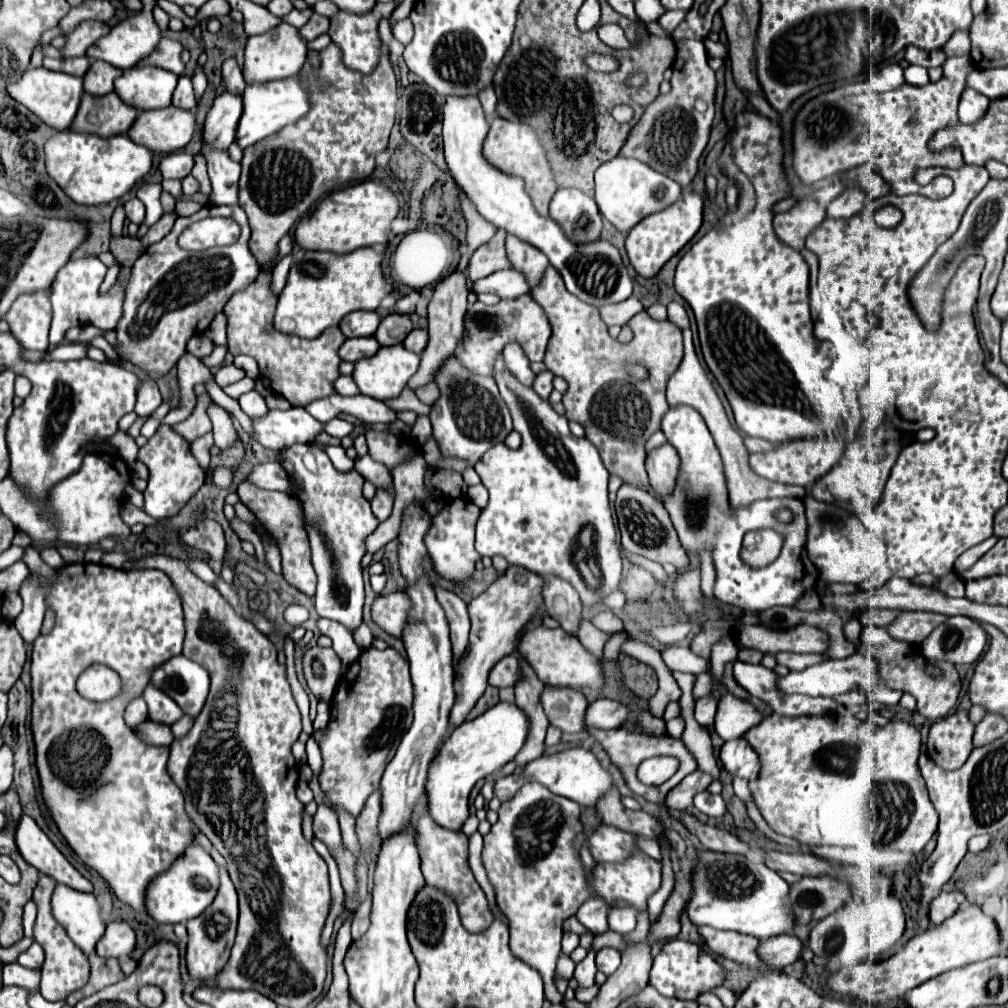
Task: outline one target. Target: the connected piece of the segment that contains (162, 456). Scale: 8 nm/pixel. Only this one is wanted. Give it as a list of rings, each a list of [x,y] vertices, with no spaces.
[[[162,425],[154,437],[138,451],[138,461],[142,461],[150,469],[148,487],[144,491],[144,511],[154,519],[164,519],[176,515],[188,499],[204,485],[206,471],[198,465],[196,457],[190,451],[190,443],[178,435],[172,425]]]

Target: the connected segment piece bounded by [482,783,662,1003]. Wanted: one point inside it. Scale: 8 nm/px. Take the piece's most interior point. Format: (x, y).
(529, 854)

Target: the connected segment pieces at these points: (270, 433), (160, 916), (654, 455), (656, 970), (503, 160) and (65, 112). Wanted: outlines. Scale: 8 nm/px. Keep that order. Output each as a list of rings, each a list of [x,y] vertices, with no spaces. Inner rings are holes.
[[[292,407],[288,411],[268,411],[268,415],[260,421],[254,421],[254,429],[256,429],[256,441],[268,449],[286,449],[292,447],[296,443],[314,443],[316,435],[320,435],[324,431],[324,423],[316,421],[306,409],[302,407]]]
[[[190,843],[186,847],[186,853],[182,853],[170,869],[158,873],[148,885],[144,895],[144,907],[156,923],[186,923],[188,919],[198,917],[212,903],[212,899],[216,897],[216,889],[218,865],[198,843]]]
[[[670,443],[652,449],[646,457],[646,471],[654,495],[658,499],[670,495],[676,487],[676,479],[680,471],[680,457],[676,449]]]
[[[670,939],[662,951],[654,957],[654,965],[650,971],[650,983],[664,995],[674,999],[698,999],[698,995],[712,991],[724,983],[724,967],[714,959],[712,953],[702,949],[696,943]]]
[[[496,117],[492,123],[490,123],[490,131],[484,139],[484,145],[482,145],[482,155],[484,159],[496,169],[500,169],[502,173],[508,173],[508,175],[514,175],[514,177],[520,177],[524,179],[524,187],[536,207],[536,211],[546,217],[548,215],[548,205],[550,205],[550,199],[554,195],[554,189],[556,183],[552,181],[552,175],[550,175],[550,169],[548,169],[548,161],[546,161],[546,153],[538,141],[538,135],[524,123],[512,123],[512,121],[506,121],[502,117]]]
[[[36,67],[28,69],[20,81],[12,83],[6,87],[8,95],[12,95],[14,101],[22,103],[26,109],[30,109],[36,117],[40,117],[46,125],[52,125],[58,131],[64,131],[70,127],[70,123],[76,117],[80,97],[84,93],[82,89],[82,79],[72,77],[68,73],[58,73],[58,71],[48,71],[46,67]]]

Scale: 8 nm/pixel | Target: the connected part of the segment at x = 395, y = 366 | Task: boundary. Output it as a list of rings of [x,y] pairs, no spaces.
[[[404,345],[380,347],[376,355],[354,363],[352,379],[362,395],[386,401],[402,393],[418,365],[420,355],[410,353]]]

